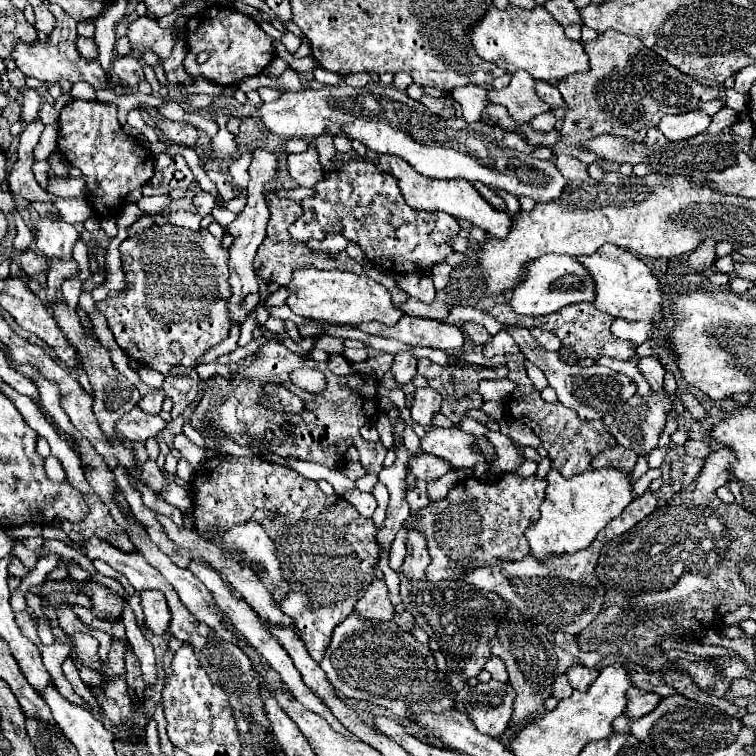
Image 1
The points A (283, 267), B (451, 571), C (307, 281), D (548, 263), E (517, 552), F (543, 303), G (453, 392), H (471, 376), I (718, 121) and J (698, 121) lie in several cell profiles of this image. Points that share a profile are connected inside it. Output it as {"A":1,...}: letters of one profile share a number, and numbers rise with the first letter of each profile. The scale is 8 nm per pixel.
{"A":1,"B":2,"C":3,"D":4,"E":2,"F":4,"G":5,"H":5,"I":6,"J":7}

